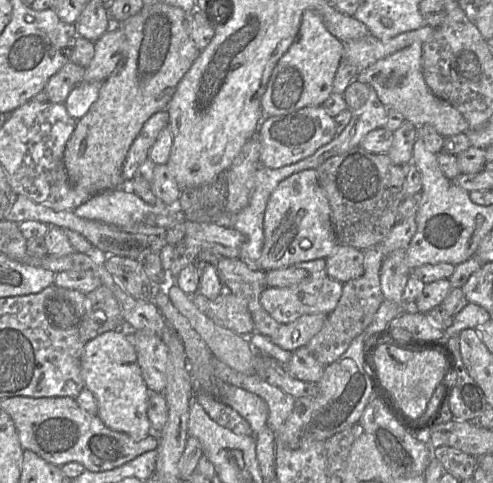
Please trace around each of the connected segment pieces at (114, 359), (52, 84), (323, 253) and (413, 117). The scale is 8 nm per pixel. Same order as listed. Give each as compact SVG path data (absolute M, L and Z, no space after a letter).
M126 330L107 331L87 342L81 357L81 375L84 388L91 391L96 398L97 416L108 428L125 433L135 440L141 440L148 435L158 436L151 430L147 417L150 391L143 379L134 345Z
M71 61L66 63L47 82L44 92L47 94L49 102L64 103L71 91L83 82L85 69Z
M314 169L292 174L278 184L268 200L263 228L262 254L253 266L265 272L326 259L340 245L331 222L329 201L318 183Z
M413 43L361 70L356 81L371 86L387 108L398 110L404 115L405 121L416 127L431 125L444 138L465 133L469 125L462 114L450 103L436 97L427 86L422 71L422 54L423 44Z

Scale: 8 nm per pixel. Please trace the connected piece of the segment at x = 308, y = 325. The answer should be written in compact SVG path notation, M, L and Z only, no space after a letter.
M324 313L303 315L293 322L282 324L269 338L284 350L295 351L306 346L321 330L327 316Z

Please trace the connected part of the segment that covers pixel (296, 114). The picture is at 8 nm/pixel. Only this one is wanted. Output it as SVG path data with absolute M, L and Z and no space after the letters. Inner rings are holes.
M309 106L281 116L264 116L258 129L260 164L271 169L294 164L314 154L336 136L334 117L323 106Z

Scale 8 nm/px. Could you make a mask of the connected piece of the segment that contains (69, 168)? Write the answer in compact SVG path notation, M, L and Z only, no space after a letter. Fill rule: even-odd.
M146 1L137 14L113 26L125 35L124 55L113 73L101 84L96 102L86 115L77 120L74 132L66 143L64 165L72 184L93 190L93 193L128 186L122 176L122 166L132 143L145 122L167 107L179 82L201 52L192 38L192 13L166 3Z

